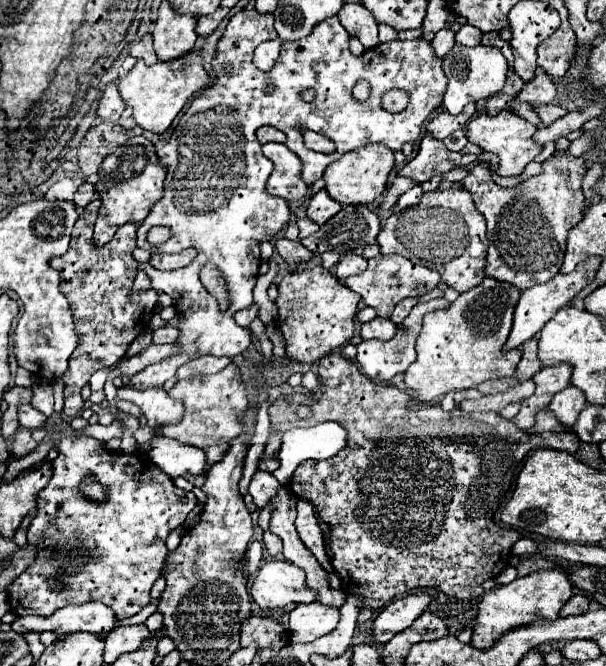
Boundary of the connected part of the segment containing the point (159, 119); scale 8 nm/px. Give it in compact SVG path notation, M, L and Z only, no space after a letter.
M193 48L191 52L183 54L181 58L171 60L171 62L157 62L153 66L145 66L145 62L139 60L117 82L117 88L119 88L125 104L133 110L133 118L137 124L155 134L163 134L171 126L171 122L179 114L179 110L187 104L187 100L193 94L207 88L209 80L211 78L203 66L203 52L199 48Z

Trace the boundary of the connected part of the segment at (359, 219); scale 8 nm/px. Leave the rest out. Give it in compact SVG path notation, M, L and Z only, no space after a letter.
M343 206L331 220L327 220L313 236L301 240L311 252L335 250L339 254L363 252L363 246L373 244L381 232L379 216L367 206Z

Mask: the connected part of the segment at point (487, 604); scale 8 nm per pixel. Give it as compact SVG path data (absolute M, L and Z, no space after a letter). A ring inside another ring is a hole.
M549 568L549 570L537 570L533 574L527 574L523 578L517 578L505 586L497 586L489 592L483 594L483 600L479 602L479 612L477 612L477 624L473 630L471 644L477 648L489 648L501 634L503 630L509 630L513 626L523 626L529 624L537 618L533 616L543 616L543 618L557 618L559 610L563 604L573 596L573 584L567 578L567 572L561 568Z

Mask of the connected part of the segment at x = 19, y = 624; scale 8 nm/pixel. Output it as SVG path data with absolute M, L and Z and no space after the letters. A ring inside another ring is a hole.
M89 600L87 604L69 604L61 608L57 614L49 618L41 616L19 616L11 628L15 632L43 632L51 630L55 634L65 634L65 632L93 632L93 634L107 634L115 626L117 618L109 606L97 600Z

